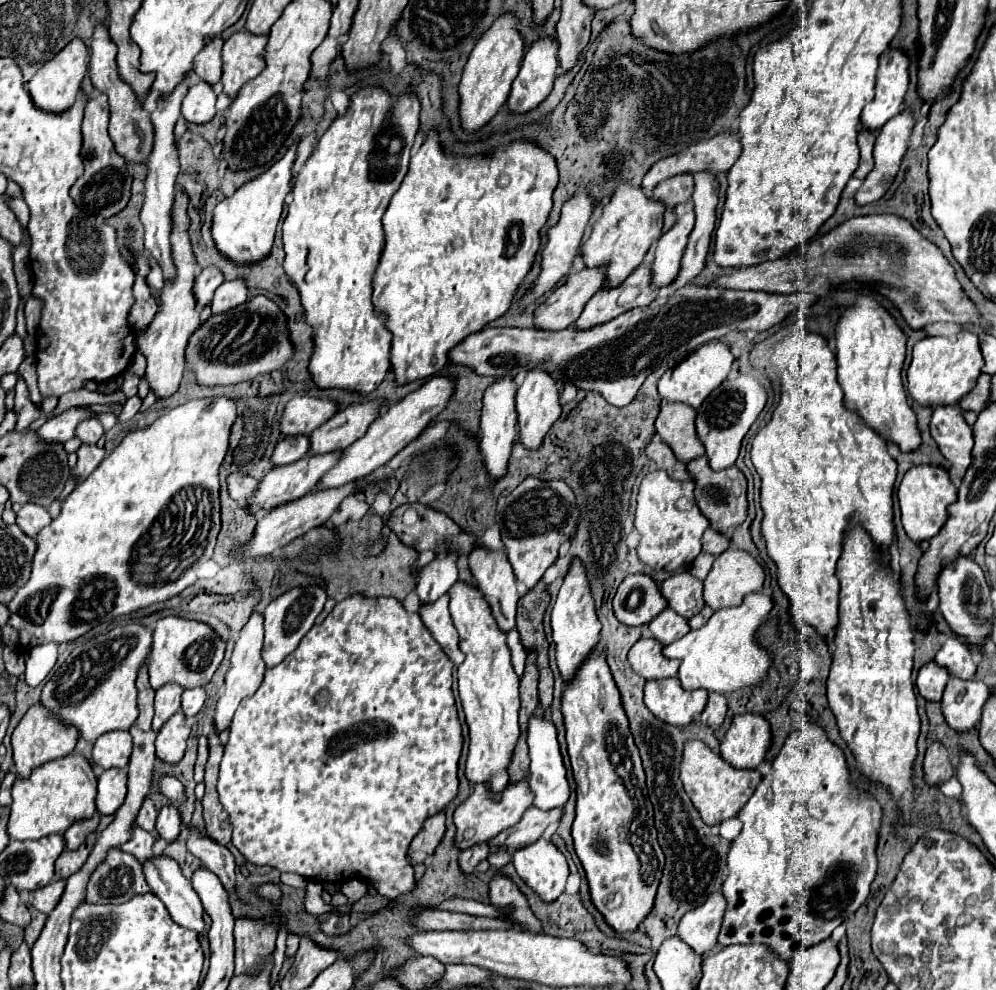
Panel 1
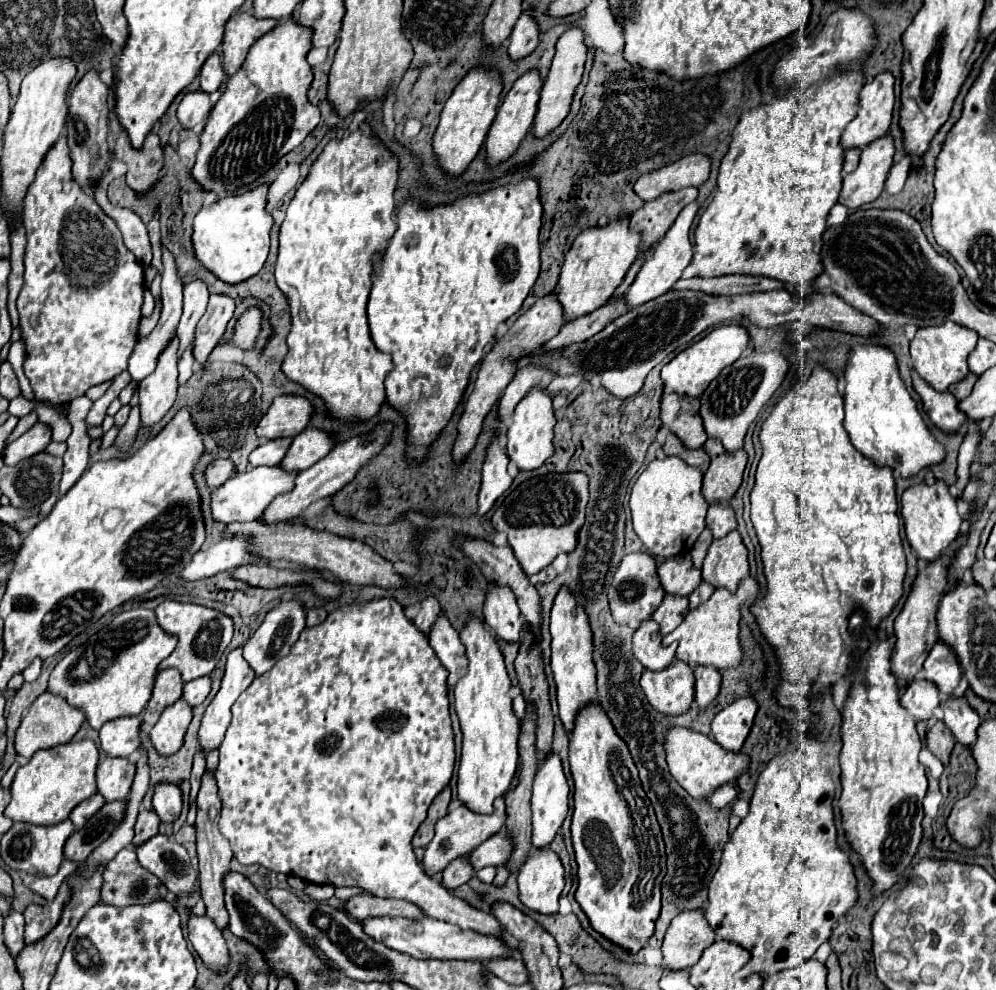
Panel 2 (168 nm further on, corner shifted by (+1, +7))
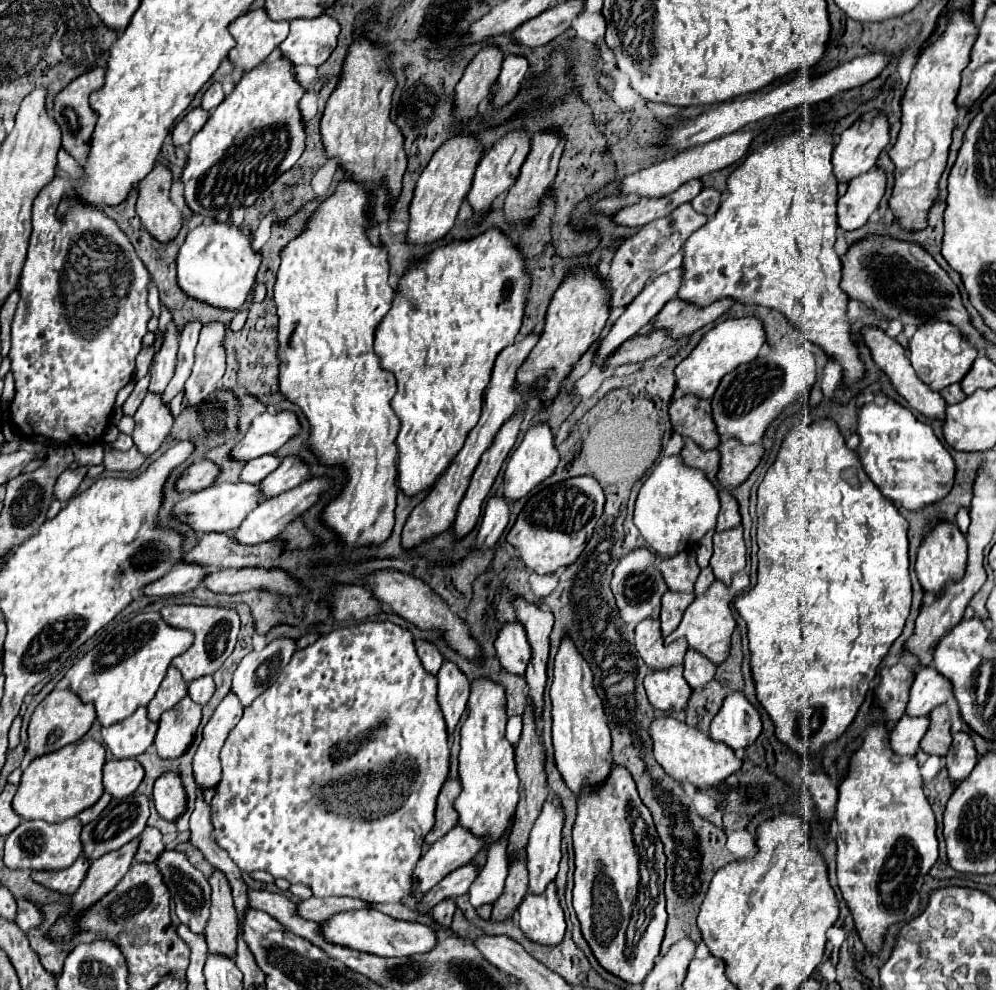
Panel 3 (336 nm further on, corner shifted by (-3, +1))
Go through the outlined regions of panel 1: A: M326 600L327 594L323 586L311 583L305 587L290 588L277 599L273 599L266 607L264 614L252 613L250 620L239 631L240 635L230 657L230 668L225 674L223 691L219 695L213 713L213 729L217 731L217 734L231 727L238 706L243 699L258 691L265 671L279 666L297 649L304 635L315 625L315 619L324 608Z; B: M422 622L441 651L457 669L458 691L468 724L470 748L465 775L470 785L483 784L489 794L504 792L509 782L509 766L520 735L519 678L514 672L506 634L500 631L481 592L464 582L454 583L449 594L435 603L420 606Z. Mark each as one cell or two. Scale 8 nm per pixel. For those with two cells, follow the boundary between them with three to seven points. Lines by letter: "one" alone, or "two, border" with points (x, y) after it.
A: two, border (263, 614), (263, 637), (260, 657), (267, 669)
B: two, border (449, 594), (448, 609), (453, 626), (457, 630), (458, 647), (464, 655), (459, 668)

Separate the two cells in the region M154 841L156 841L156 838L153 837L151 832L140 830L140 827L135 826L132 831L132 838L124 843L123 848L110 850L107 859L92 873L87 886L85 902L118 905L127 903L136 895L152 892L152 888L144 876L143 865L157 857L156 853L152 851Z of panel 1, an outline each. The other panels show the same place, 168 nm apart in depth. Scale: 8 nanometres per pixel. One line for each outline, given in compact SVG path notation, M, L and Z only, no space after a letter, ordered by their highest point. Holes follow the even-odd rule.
M135 826L132 831L132 838L124 843L121 850L125 854L132 855L140 864L146 865L147 862L151 862L152 859L157 857L156 853L152 851L154 841L156 841L156 838L153 837L151 832L140 830L140 827Z
M121 849L110 850L107 859L92 873L85 902L118 905L150 892L143 865Z

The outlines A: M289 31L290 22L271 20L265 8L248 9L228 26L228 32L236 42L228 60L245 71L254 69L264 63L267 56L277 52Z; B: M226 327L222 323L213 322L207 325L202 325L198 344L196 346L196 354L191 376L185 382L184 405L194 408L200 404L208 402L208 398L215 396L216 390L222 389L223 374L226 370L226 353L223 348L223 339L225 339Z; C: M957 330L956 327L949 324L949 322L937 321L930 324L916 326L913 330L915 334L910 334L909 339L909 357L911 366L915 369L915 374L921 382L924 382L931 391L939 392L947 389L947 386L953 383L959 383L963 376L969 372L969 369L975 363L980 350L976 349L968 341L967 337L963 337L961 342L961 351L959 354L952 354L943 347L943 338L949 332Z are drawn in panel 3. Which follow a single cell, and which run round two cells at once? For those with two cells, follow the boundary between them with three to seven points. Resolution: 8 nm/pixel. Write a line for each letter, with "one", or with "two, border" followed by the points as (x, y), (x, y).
A: one
B: one
C: one

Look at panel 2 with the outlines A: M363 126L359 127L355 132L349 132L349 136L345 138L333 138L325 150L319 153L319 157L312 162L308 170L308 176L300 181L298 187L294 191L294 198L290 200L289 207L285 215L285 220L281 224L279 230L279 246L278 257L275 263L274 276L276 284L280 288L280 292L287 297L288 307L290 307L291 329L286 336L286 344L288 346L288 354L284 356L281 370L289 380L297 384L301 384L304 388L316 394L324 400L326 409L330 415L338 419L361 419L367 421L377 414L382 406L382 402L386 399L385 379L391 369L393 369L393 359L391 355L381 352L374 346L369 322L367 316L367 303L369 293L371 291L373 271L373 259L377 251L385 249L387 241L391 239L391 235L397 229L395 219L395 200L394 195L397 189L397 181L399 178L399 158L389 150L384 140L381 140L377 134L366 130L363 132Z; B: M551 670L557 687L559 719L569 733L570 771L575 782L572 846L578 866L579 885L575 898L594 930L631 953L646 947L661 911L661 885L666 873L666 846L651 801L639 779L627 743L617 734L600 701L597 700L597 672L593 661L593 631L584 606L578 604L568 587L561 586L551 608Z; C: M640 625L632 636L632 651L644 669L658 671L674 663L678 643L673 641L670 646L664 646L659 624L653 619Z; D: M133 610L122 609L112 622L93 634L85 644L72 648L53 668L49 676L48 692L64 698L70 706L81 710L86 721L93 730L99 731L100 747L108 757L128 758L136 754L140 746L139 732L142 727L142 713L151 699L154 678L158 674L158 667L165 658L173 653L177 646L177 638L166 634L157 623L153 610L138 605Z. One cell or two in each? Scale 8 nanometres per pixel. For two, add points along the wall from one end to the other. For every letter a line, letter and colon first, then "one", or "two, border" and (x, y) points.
A: one
B: two, border (596, 701), (586, 703), (576, 712), (570, 733)
C: one
D: two, border (140, 716), (126, 715), (109, 719), (99, 730)

